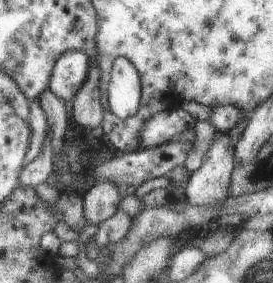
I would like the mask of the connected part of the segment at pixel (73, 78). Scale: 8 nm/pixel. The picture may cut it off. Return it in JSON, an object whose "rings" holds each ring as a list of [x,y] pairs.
{"rings":[[[83,50],[62,53],[55,62],[50,79],[50,90],[59,99],[69,101],[86,80],[90,68],[90,55]]]}

